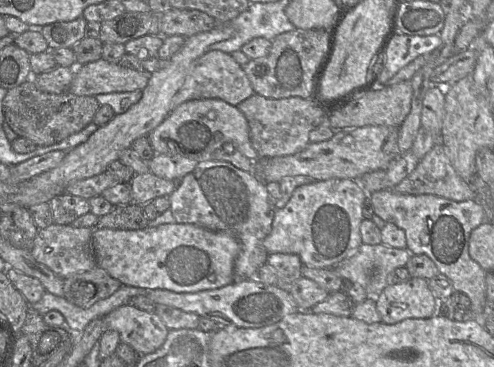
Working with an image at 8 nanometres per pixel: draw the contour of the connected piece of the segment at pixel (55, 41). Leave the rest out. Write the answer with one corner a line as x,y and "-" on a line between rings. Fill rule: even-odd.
81,16
72,21
59,21
42,26
41,34
49,49
72,48
86,36
87,21

